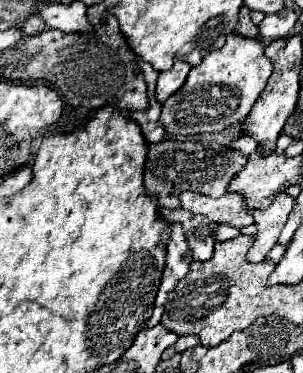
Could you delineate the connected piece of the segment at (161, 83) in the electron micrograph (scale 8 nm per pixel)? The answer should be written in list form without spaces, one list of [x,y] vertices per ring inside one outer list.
[[[177,58],[177,62],[173,64],[171,70],[159,72],[159,78],[157,78],[157,100],[161,104],[169,96],[173,96],[177,92],[177,88],[181,88],[185,84],[189,70],[191,70],[191,66],[183,58]]]

